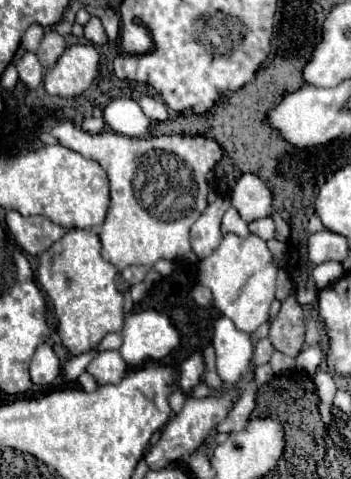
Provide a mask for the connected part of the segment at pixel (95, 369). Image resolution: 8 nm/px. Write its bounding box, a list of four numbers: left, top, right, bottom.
[87,349,129,385]

